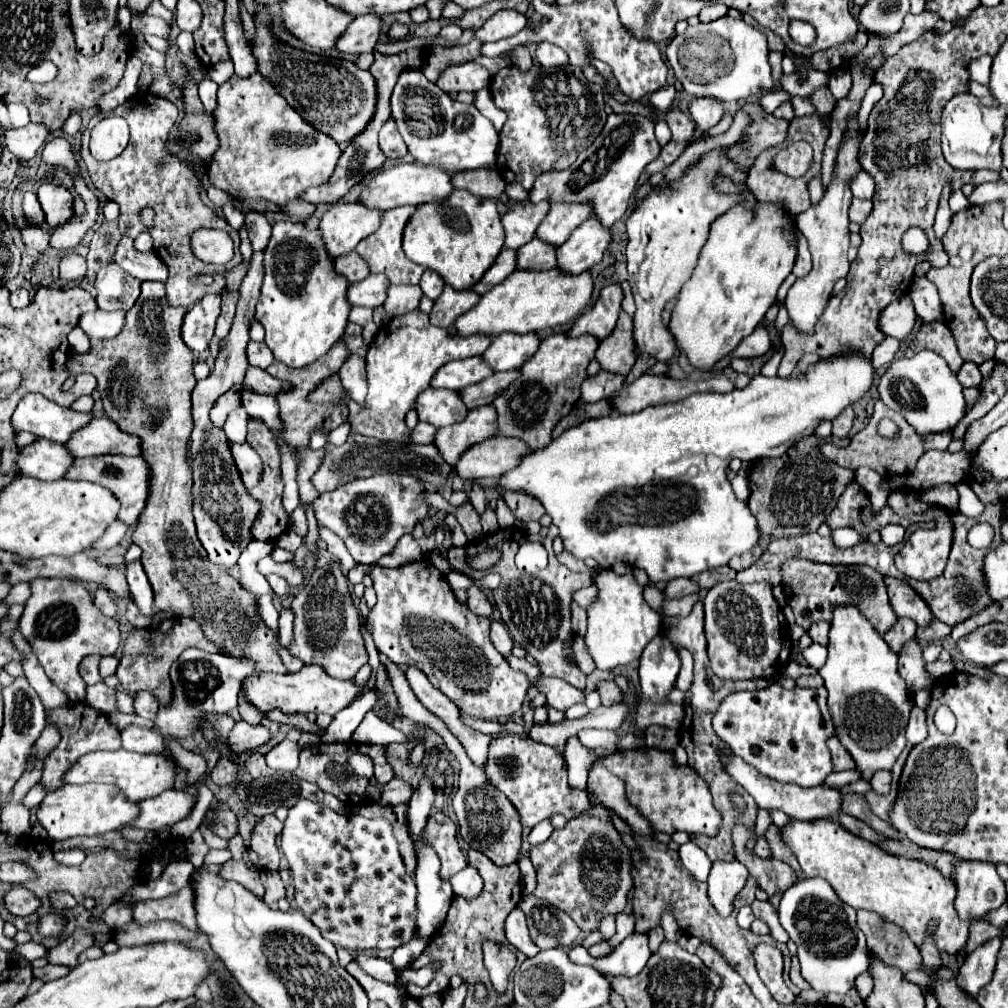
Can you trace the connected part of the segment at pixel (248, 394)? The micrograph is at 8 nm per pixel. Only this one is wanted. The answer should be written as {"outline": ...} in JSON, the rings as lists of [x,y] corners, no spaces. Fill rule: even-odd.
{"outline":[[[248,388],[242,392],[242,408],[248,412],[248,416],[262,418],[264,424],[272,428],[276,440],[280,440],[280,416],[278,416],[278,404],[274,396],[264,396]]]}

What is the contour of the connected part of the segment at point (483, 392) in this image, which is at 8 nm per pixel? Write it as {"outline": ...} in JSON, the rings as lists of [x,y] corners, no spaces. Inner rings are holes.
{"outline":[[[520,370],[494,372],[490,378],[478,382],[478,384],[472,384],[468,388],[462,388],[460,396],[468,408],[492,404],[492,400],[496,400],[496,396],[500,396],[500,392],[504,392],[504,388],[508,388],[508,384],[512,384],[512,380],[516,380],[516,376],[520,376]]]}

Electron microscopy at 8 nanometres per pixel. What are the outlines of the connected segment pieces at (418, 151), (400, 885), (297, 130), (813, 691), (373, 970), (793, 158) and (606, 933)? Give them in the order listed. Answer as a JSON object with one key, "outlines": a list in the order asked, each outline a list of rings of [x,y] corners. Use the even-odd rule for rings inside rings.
{"outlines":[[[[406,70],[400,74],[392,92],[392,118],[396,120],[408,152],[424,166],[442,168],[446,172],[462,172],[478,170],[496,162],[500,138],[494,126],[476,110],[476,106],[460,104],[434,82],[426,80],[420,70]],[[458,114],[466,118],[464,126],[456,124]]],[[[298,800],[290,810],[280,834],[280,848],[294,876],[294,900],[302,914],[314,922],[322,936],[334,946],[348,950],[394,950],[412,938],[416,918],[416,886],[406,874],[392,836],[392,826],[384,818],[364,818],[360,814],[336,814],[312,800]]],[[[258,72],[250,78],[234,74],[220,84],[218,106],[212,116],[218,136],[218,150],[206,160],[212,186],[238,202],[248,198],[270,200],[294,220],[306,220],[316,212],[314,204],[300,200],[300,192],[320,186],[332,176],[342,150],[330,136],[304,122]]],[[[772,682],[768,688],[758,692],[734,692],[722,700],[718,712],[712,720],[714,732],[750,766],[754,766],[764,776],[770,776],[780,782],[792,782],[798,786],[818,786],[832,772],[830,752],[826,748],[826,738],[834,734],[834,724],[826,708],[826,690],[824,688],[792,688],[786,690],[778,682]]],[[[356,956],[356,962],[362,970],[366,970],[372,978],[382,982],[396,982],[396,970],[388,960],[374,958],[374,956]]],[[[794,142],[792,146],[778,152],[772,160],[772,166],[788,176],[802,176],[812,162],[812,148],[806,142]]],[[[608,915],[602,918],[599,931],[602,932],[604,939],[611,938],[616,933],[615,916]]]]}

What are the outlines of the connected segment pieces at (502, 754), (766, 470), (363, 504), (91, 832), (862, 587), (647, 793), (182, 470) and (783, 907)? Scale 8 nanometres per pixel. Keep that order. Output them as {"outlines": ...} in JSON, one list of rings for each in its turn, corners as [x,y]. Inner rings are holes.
{"outlines":[[[[504,734],[494,738],[490,742],[488,760],[484,766],[488,782],[508,796],[520,816],[522,826],[526,828],[534,828],[552,814],[562,814],[568,820],[576,818],[590,806],[588,794],[568,784],[566,772],[568,764],[560,752],[556,752],[552,746],[534,742],[532,738],[522,738],[518,734]]],[[[808,436],[792,444],[792,448],[780,458],[756,460],[748,480],[752,488],[748,506],[752,514],[758,518],[760,536],[762,536],[758,552],[762,552],[772,540],[816,532],[818,526],[826,522],[826,516],[830,516],[830,512],[836,508],[838,498],[846,490],[848,482],[854,480],[854,470],[842,468],[832,460],[824,458],[820,452],[820,440],[816,436]],[[788,470],[794,470],[800,476],[794,482],[796,488],[794,486],[784,488],[780,484],[782,474]]],[[[376,474],[370,478],[352,480],[334,492],[320,494],[318,500],[312,502],[312,508],[318,524],[324,524],[342,536],[348,552],[356,562],[374,564],[382,556],[390,554],[398,540],[404,534],[410,534],[414,526],[426,516],[428,506],[416,500],[420,490],[422,484],[414,476]]],[[[66,784],[44,796],[36,816],[38,822],[46,828],[50,840],[58,842],[72,836],[98,836],[122,830],[124,826],[130,826],[132,820],[136,820],[136,816],[140,816],[140,806],[138,802],[128,800],[112,784]]],[[[786,560],[784,562],[782,588],[790,608],[794,610],[796,624],[808,630],[816,620],[832,620],[832,610],[838,606],[856,606],[860,614],[876,628],[878,634],[888,632],[896,624],[896,612],[890,608],[890,598],[886,590],[884,576],[866,566],[830,566],[816,564],[810,560]]],[[[642,748],[642,756],[634,752],[614,752],[604,758],[604,766],[626,782],[628,800],[632,800],[634,808],[644,812],[654,832],[706,834],[710,838],[718,834],[722,816],[712,804],[708,784],[704,784],[690,766],[680,766],[672,752],[660,752],[658,748],[650,748],[650,754]]],[[[142,282],[142,294],[140,298],[136,300],[136,304],[132,306],[132,310],[128,310],[126,314],[126,324],[124,324],[124,330],[120,332],[120,336],[112,338],[112,340],[92,340],[92,348],[88,354],[70,354],[68,358],[68,368],[70,368],[70,378],[68,382],[72,382],[72,378],[80,372],[90,372],[96,376],[98,380],[98,392],[102,396],[102,402],[104,402],[104,410],[108,414],[108,418],[112,422],[116,422],[124,432],[130,432],[130,434],[136,434],[140,436],[142,440],[142,456],[146,458],[146,462],[152,466],[152,488],[150,488],[150,496],[148,496],[148,502],[146,502],[146,508],[144,512],[140,514],[140,522],[138,526],[134,528],[132,532],[132,542],[136,546],[142,548],[142,566],[144,566],[144,572],[154,588],[154,608],[160,610],[160,612],[166,612],[166,614],[172,614],[172,616],[190,616],[190,618],[196,618],[202,628],[204,628],[204,634],[208,640],[212,640],[214,644],[218,644],[220,648],[224,648],[224,654],[232,654],[232,656],[246,656],[246,658],[252,658],[256,660],[256,670],[264,670],[264,672],[276,672],[276,674],[286,674],[286,668],[278,656],[278,648],[280,648],[280,640],[260,622],[258,614],[256,614],[256,604],[254,604],[254,596],[248,594],[246,590],[240,588],[238,580],[234,576],[230,576],[228,572],[222,572],[216,564],[210,564],[208,556],[206,556],[206,550],[202,548],[198,536],[196,536],[196,526],[194,526],[194,518],[192,518],[192,498],[190,498],[190,486],[192,486],[192,472],[190,472],[190,466],[188,466],[188,460],[186,460],[186,444],[188,444],[188,438],[190,438],[190,432],[192,432],[192,414],[190,414],[190,394],[196,386],[196,378],[192,374],[192,366],[194,366],[194,354],[192,350],[182,342],[182,336],[180,336],[180,326],[182,326],[182,320],[184,320],[184,314],[186,314],[186,308],[172,308],[164,296],[164,284],[162,282]]],[[[804,878],[784,890],[780,900],[780,924],[798,946],[802,978],[818,992],[846,994],[858,974],[868,970],[868,946],[856,926],[856,910],[844,904],[822,878]]]]}

